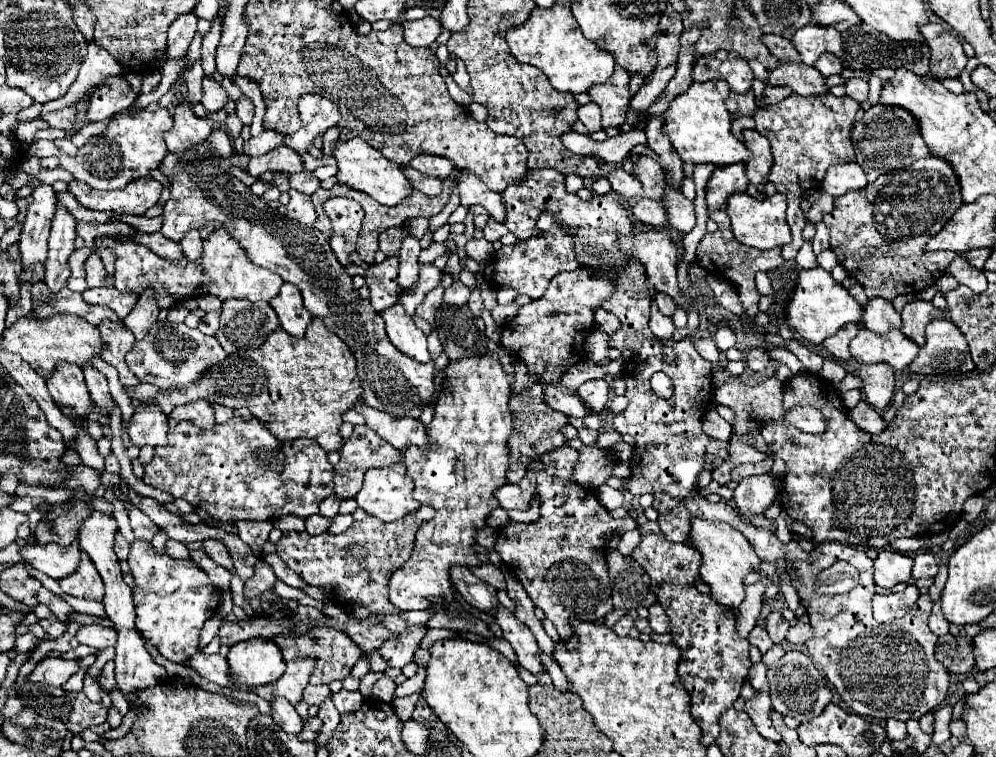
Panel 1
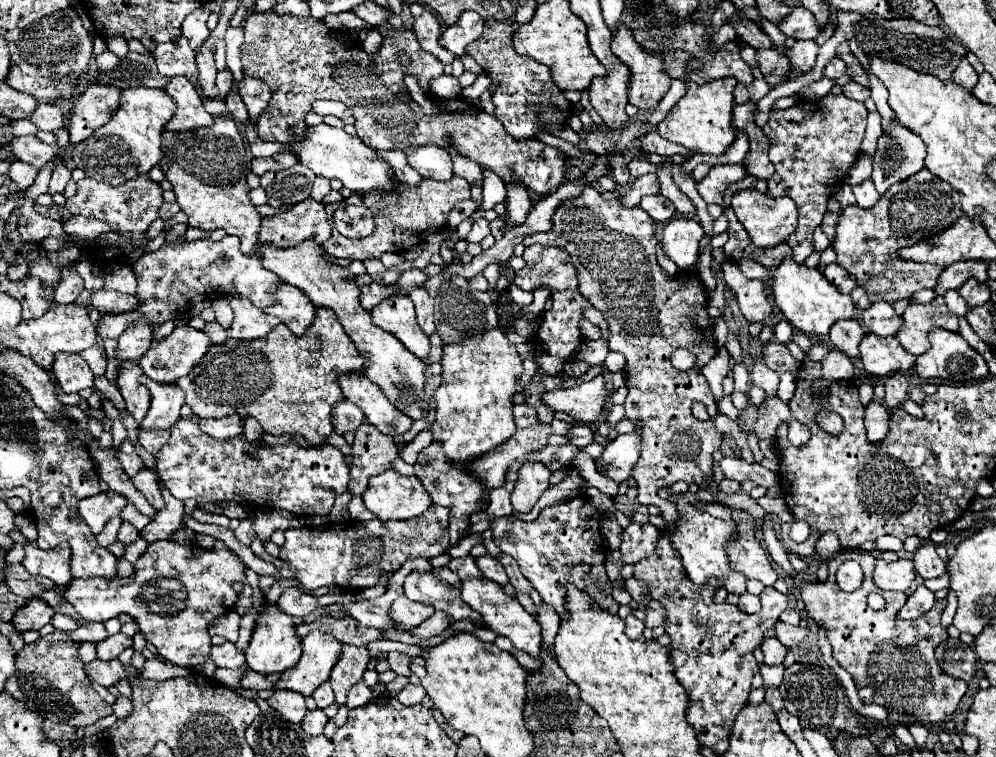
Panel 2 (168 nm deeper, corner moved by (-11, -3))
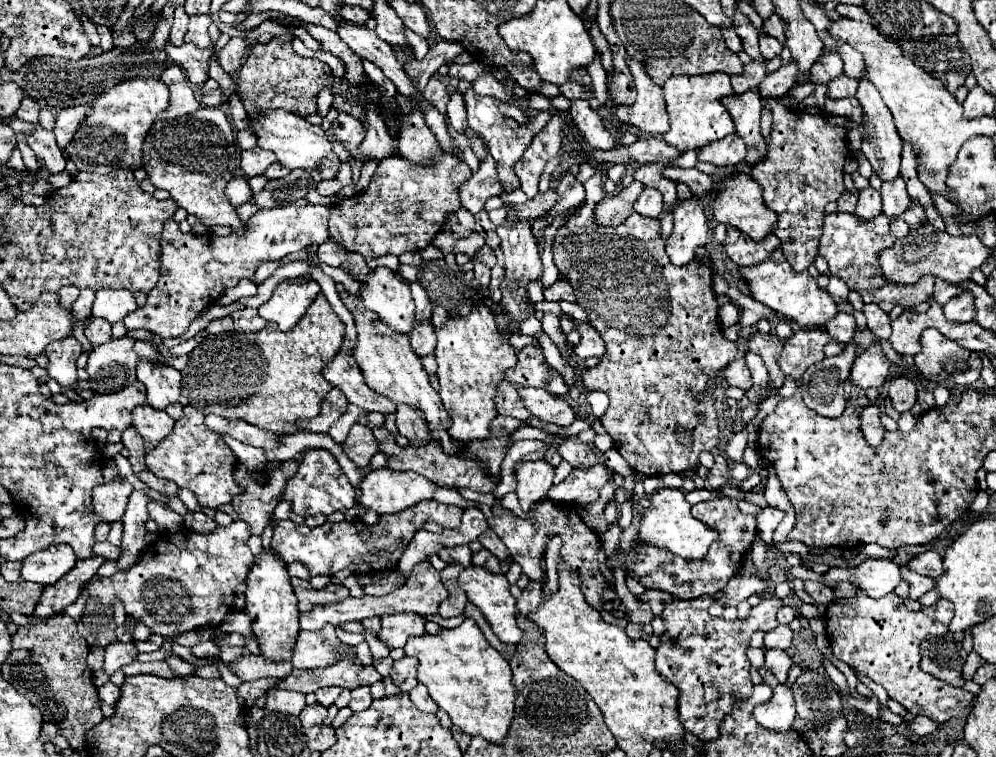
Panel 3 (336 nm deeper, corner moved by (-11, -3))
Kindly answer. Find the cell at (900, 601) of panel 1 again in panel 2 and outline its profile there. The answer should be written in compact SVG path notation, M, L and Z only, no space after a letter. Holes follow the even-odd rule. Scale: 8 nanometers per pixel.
M921 584L921 586L907 598L905 606L899 610L899 618L903 618L903 620L907 620L907 618L919 618L919 616L923 616L933 604L935 604L933 592Z

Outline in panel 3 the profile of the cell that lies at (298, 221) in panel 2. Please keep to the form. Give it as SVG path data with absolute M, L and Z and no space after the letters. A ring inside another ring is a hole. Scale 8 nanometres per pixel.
M305 198L289 204L289 206L279 206L279 208L269 208L269 210L259 210L255 212L249 220L247 220L247 230L243 236L239 234L229 234L229 236L213 236L213 234L183 234L179 230L179 226L175 224L175 220L167 220L163 226L163 234L161 234L161 276L159 276L159 284L149 292L147 296L147 304L135 312L131 312L123 322L127 330L135 330L135 328L145 328L153 334L159 334L161 338L173 338L173 336L181 336L187 326L193 322L193 318L203 312L207 306L215 304L219 300L219 296L227 290L237 286L237 282L241 278L255 278L255 270L259 264L263 262L271 262L277 258L283 258L289 252L299 252L305 246L311 244L323 244L325 240L329 240L329 232L327 232L327 220L329 220L329 208L327 206L315 206L311 202L307 202Z

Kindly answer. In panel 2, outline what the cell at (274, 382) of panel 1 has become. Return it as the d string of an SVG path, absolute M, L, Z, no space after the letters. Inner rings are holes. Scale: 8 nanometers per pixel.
M317 308L315 322L303 336L295 336L285 324L257 340L233 340L213 344L201 364L189 376L177 380L185 392L185 404L199 418L223 418L229 414L253 416L273 436L299 434L311 446L321 446L333 434L333 404L343 400L339 376L365 372L367 358L347 336L331 308Z

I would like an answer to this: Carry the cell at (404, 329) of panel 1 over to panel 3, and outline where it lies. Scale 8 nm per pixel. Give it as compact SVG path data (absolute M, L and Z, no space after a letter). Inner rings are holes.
M375 268L361 282L359 290L365 308L379 314L379 318L395 330L409 334L415 322L415 302L409 284L389 268Z

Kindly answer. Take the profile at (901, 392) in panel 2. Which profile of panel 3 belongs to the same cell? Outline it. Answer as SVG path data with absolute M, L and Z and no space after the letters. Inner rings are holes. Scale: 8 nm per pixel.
M895 378L889 386L889 400L897 412L911 410L917 402L917 386L907 378Z

